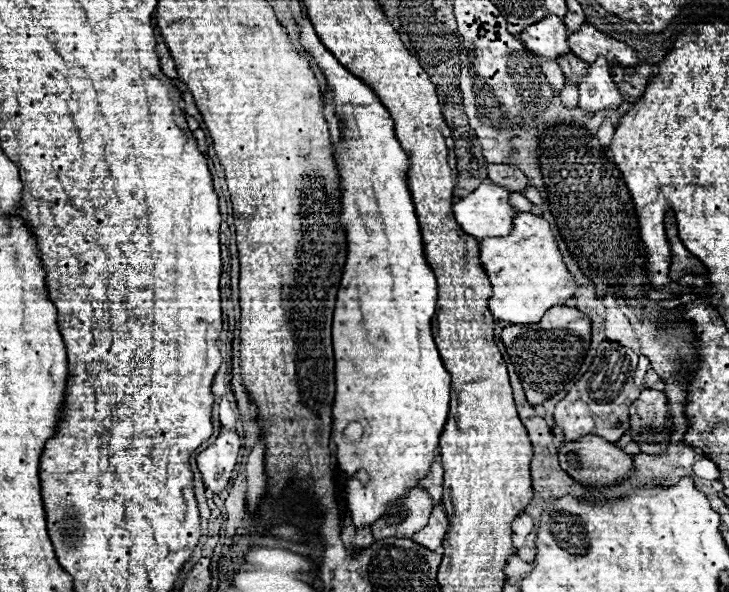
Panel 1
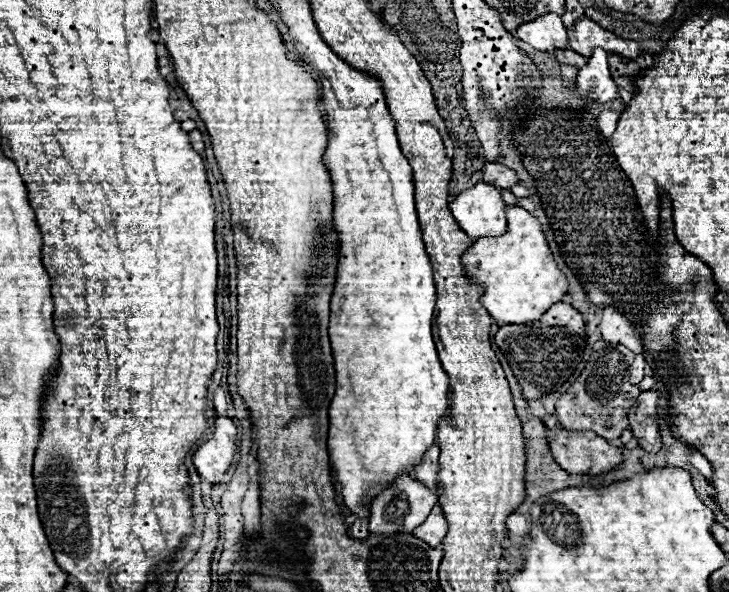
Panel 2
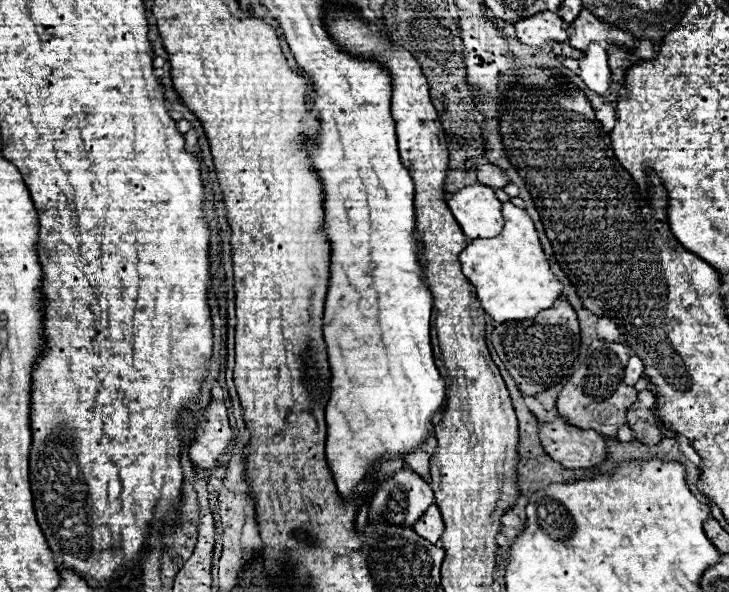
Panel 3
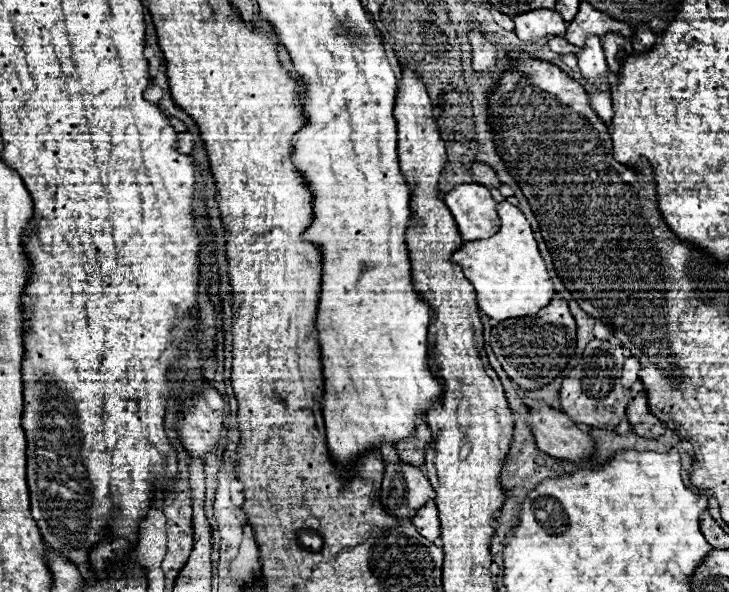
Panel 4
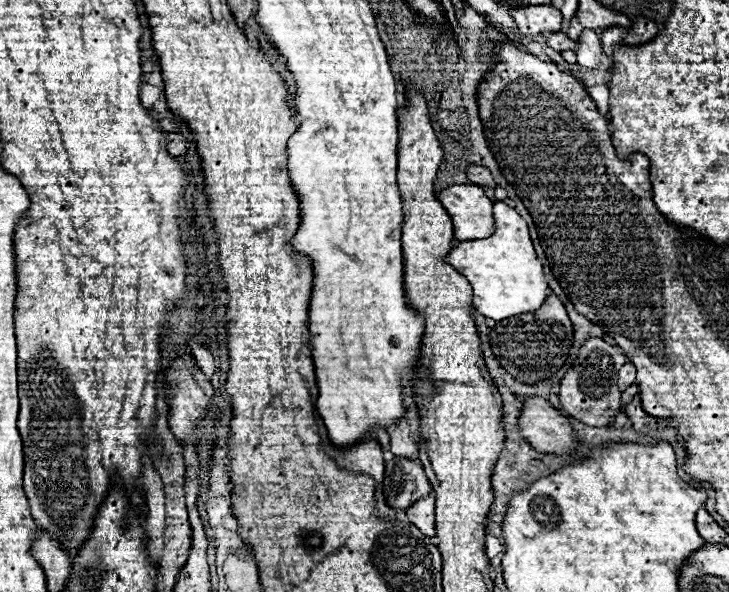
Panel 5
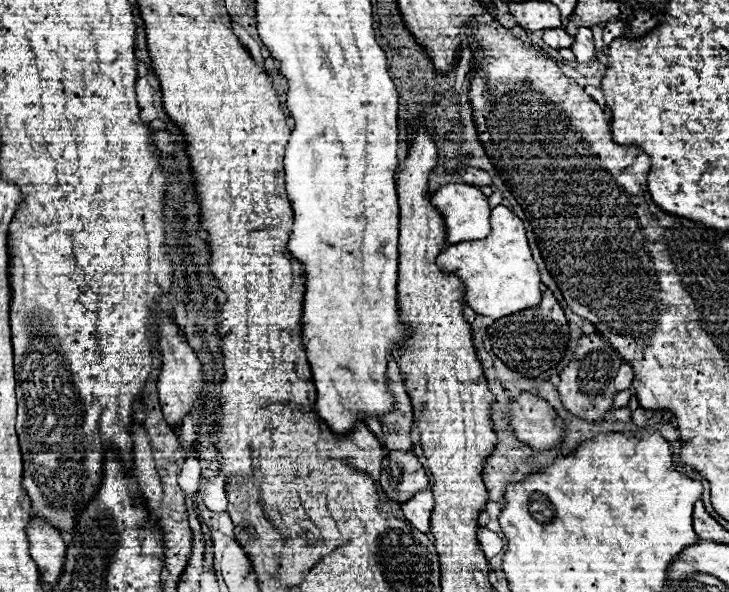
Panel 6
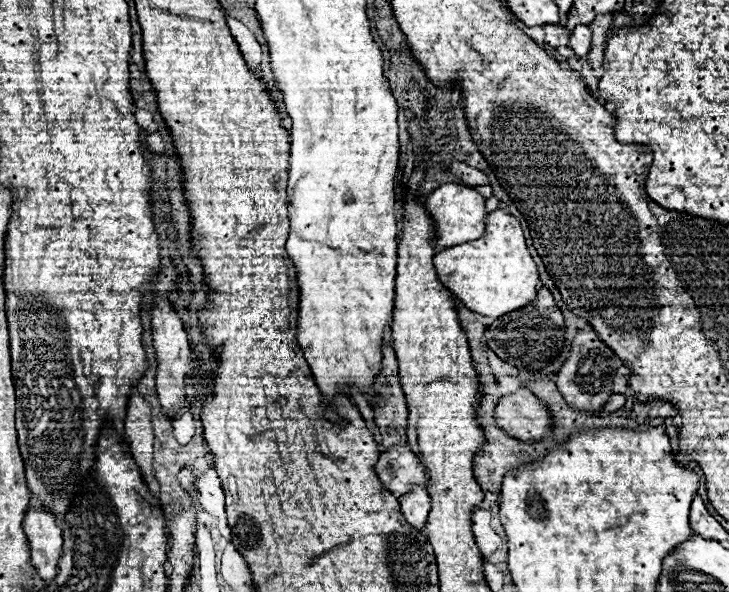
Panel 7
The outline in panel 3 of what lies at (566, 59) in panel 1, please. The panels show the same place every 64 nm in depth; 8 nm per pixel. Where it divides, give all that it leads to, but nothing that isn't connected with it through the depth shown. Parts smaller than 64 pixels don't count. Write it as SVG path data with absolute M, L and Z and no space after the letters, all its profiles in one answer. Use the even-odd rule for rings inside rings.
M552 42L552 50L556 56L562 56L562 58L576 58L576 60L584 58L584 52L572 48L568 42Z

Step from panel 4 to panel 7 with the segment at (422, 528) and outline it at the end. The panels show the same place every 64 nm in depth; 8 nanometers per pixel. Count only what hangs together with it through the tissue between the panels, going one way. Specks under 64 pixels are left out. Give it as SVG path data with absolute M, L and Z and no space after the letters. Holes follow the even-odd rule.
M414 486L406 496L398 498L402 504L402 514L408 520L408 524L412 524L414 528L422 530L426 526L426 518L430 512L430 494L424 486Z

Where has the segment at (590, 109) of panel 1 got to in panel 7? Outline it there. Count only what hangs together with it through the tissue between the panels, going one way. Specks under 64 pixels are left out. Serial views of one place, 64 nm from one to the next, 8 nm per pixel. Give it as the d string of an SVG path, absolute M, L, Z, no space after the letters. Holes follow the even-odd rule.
M578 24L570 34L570 44L568 46L576 52L576 56L584 58L584 56L588 56L588 50L590 50L590 44L592 44L590 38L592 38L590 28L584 26L584 24Z

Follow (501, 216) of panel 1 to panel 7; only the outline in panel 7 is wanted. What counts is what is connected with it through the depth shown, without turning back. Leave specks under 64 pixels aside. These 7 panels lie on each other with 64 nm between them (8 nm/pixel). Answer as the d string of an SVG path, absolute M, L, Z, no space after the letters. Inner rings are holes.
M442 184L434 192L428 194L426 208L436 222L436 246L448 248L460 242L478 240L486 232L486 198L478 194L474 188L464 184Z

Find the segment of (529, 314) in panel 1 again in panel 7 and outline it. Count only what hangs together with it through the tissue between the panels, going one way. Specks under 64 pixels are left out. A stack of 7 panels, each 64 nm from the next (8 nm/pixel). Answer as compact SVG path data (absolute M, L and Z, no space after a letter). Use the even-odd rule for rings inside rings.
M500 208L488 214L486 234L482 238L440 250L434 256L434 266L438 268L438 278L466 308L488 318L500 318L504 312L532 304L536 300L536 288L540 288L538 270L526 248L520 222Z

